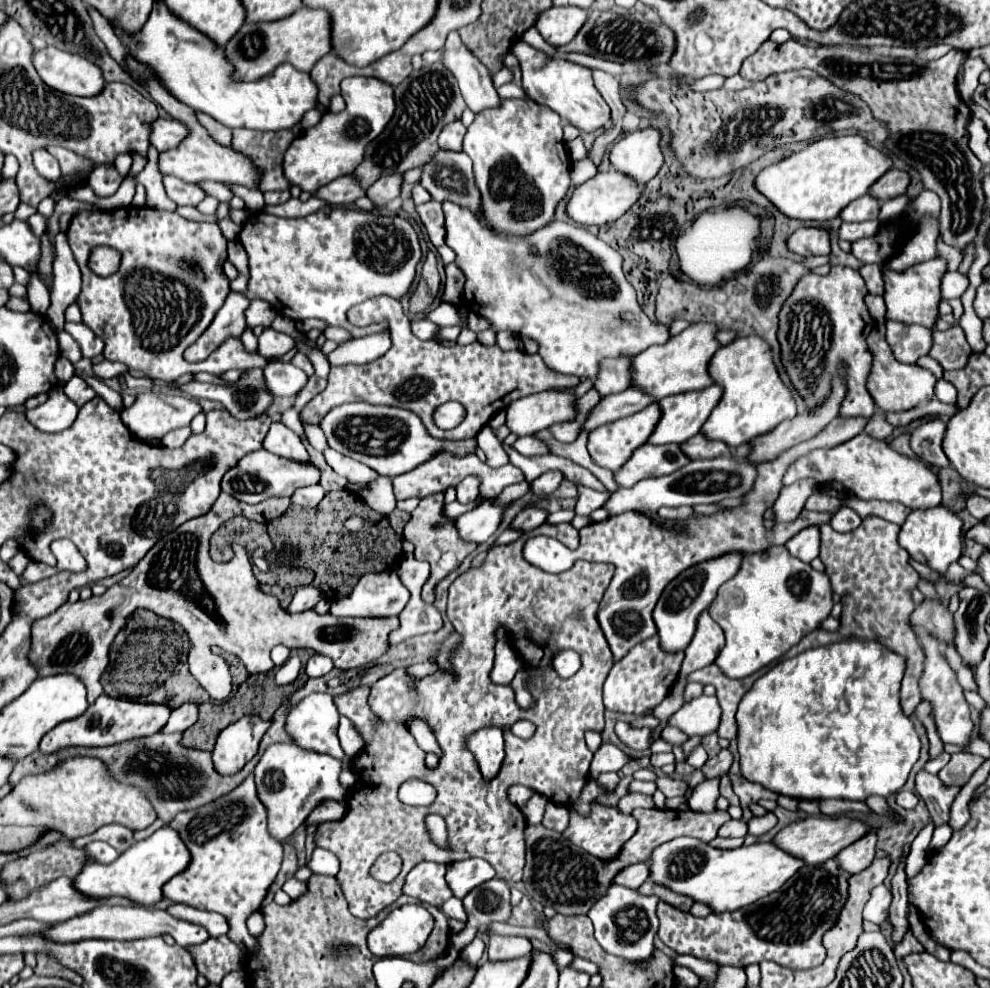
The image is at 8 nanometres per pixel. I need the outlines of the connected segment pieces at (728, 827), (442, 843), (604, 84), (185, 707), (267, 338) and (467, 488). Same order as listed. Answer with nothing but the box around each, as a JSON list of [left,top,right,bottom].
[[720,820,748,836],[426,814,450,850],[592,70,626,124],[160,704,198,734],[258,328,288,358],[456,476,478,504]]

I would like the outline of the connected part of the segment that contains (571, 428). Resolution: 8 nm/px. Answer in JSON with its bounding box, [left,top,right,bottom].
[548,420,580,442]

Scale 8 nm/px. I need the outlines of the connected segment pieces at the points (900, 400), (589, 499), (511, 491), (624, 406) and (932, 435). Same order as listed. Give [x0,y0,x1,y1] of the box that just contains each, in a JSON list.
[[868,326,936,412],[574,484,610,516],[494,480,530,505],[582,386,650,432],[910,418,950,468]]

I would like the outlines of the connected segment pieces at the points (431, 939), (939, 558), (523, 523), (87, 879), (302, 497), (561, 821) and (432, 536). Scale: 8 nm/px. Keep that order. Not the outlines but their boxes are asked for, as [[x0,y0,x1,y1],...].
[[406,904,450,964],[898,504,962,574],[510,508,546,532],[74,826,190,908],[292,486,324,508],[542,800,570,832],[404,494,474,604]]

